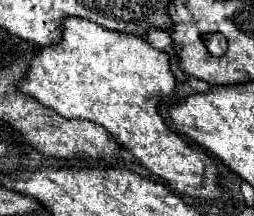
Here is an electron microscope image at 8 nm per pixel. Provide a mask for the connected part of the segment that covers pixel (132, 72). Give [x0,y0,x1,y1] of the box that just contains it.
[16,16,220,200]

